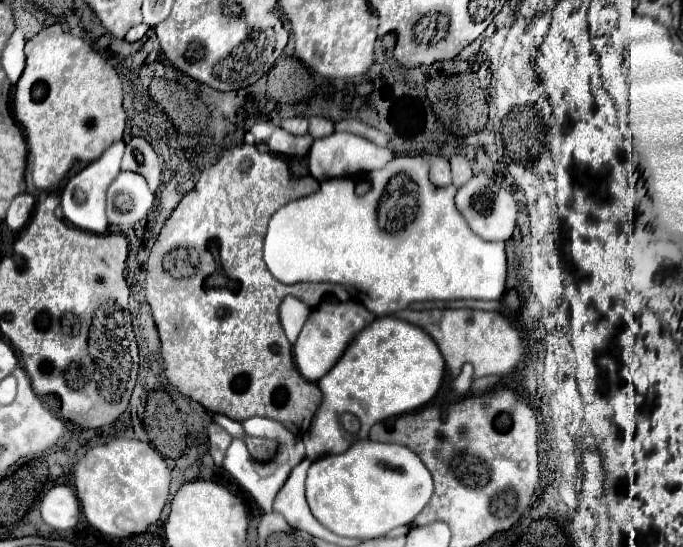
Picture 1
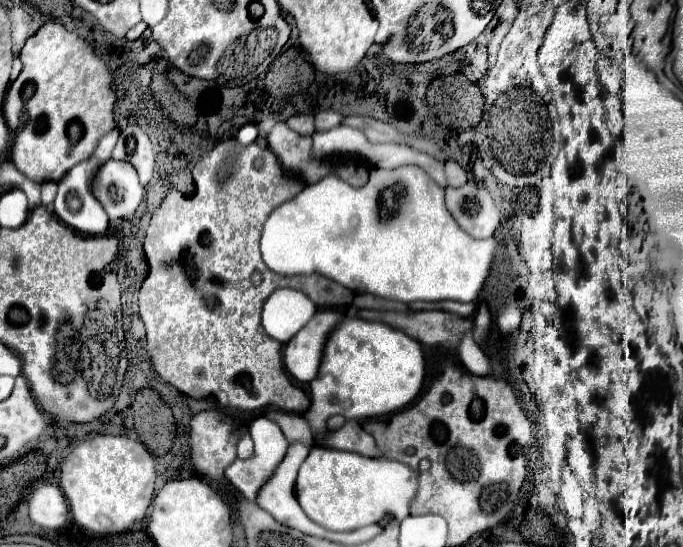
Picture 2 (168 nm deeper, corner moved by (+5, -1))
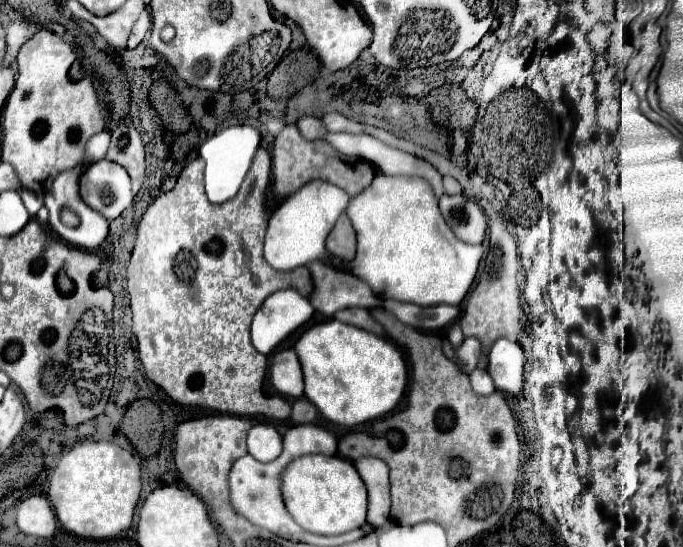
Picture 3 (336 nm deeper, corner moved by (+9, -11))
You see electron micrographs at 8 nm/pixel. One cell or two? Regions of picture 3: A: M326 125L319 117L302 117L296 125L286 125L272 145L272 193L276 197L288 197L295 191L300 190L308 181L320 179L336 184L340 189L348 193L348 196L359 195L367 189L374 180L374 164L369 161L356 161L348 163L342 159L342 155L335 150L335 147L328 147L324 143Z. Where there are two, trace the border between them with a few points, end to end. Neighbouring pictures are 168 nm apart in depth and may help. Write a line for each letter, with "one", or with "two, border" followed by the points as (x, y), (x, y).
A: two, border (297, 125), (297, 129), (306, 138), (310, 140), (321, 139)

